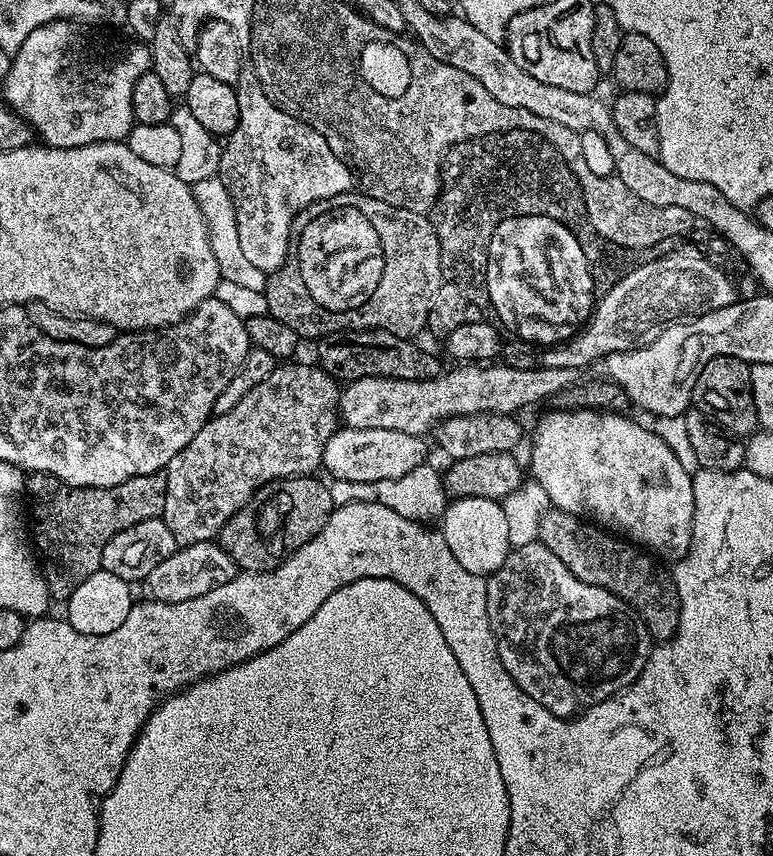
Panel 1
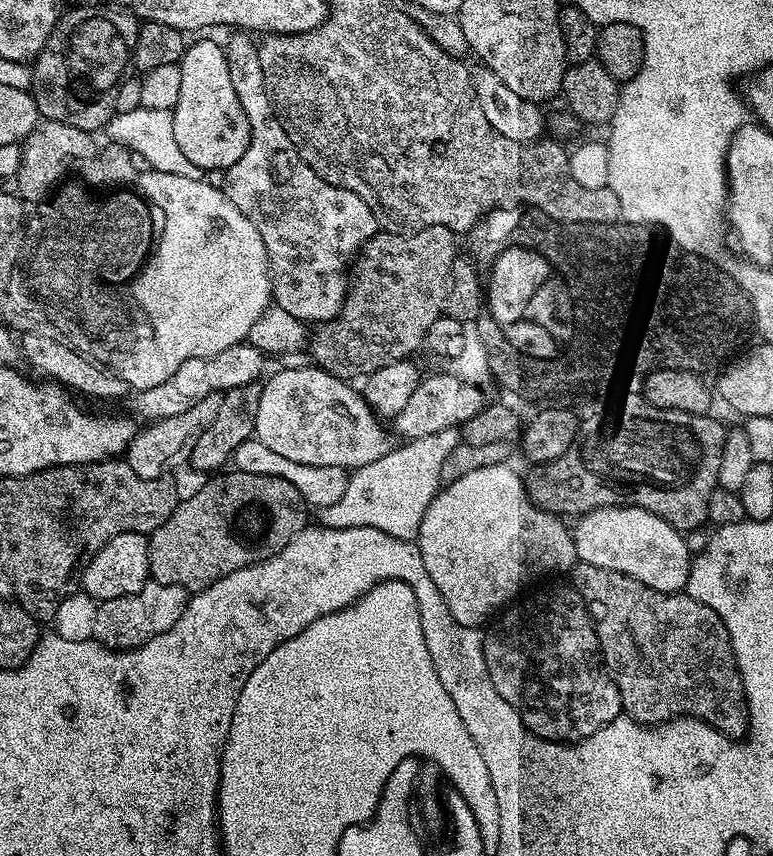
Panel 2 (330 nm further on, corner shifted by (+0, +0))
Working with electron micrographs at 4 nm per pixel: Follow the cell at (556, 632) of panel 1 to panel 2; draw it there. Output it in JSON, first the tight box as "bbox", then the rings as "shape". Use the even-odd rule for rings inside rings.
{"bbox":[483,586,622,740],"shape":[[[571,586],[544,588],[527,596],[505,607],[497,624],[483,633],[490,682],[510,706],[520,711],[522,722],[537,738],[585,740],[622,712],[618,686],[600,659],[592,615]]]}

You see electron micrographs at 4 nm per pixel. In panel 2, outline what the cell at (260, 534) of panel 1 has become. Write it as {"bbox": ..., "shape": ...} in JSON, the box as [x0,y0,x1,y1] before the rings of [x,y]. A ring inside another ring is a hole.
{"bbox":[148,470,309,590],"shape":[[[224,470],[209,475],[205,480],[208,481],[193,496],[185,500],[183,497],[170,518],[166,518],[166,522],[148,536],[148,570],[151,579],[160,584],[176,584],[185,590],[203,590],[239,568],[249,568],[251,564],[261,564],[263,560],[277,556],[309,523],[309,509],[302,494],[298,494],[298,490],[282,478]]]}

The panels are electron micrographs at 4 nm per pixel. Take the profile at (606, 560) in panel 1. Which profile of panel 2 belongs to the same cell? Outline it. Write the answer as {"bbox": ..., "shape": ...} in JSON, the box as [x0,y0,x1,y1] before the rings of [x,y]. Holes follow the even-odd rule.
{"bbox":[570,563,748,740],"shape":[[[575,563],[570,569],[571,587],[576,589],[578,595],[584,600],[588,607],[588,613],[592,615],[592,622],[596,625],[596,637],[600,643],[600,659],[604,661],[604,667],[608,669],[608,675],[618,686],[620,695],[620,707],[623,715],[629,716],[639,724],[665,724],[668,720],[677,720],[680,716],[696,716],[700,720],[705,720],[710,726],[714,726],[722,734],[726,734],[731,740],[743,740],[748,734],[748,699],[744,693],[745,684],[742,682],[740,672],[736,668],[736,655],[732,649],[732,639],[718,614],[710,610],[710,606],[702,606],[694,598],[690,598],[684,592],[663,592],[654,590],[638,578],[630,578],[626,574],[618,574],[614,570],[604,570],[602,566],[592,566],[590,564]]]}

